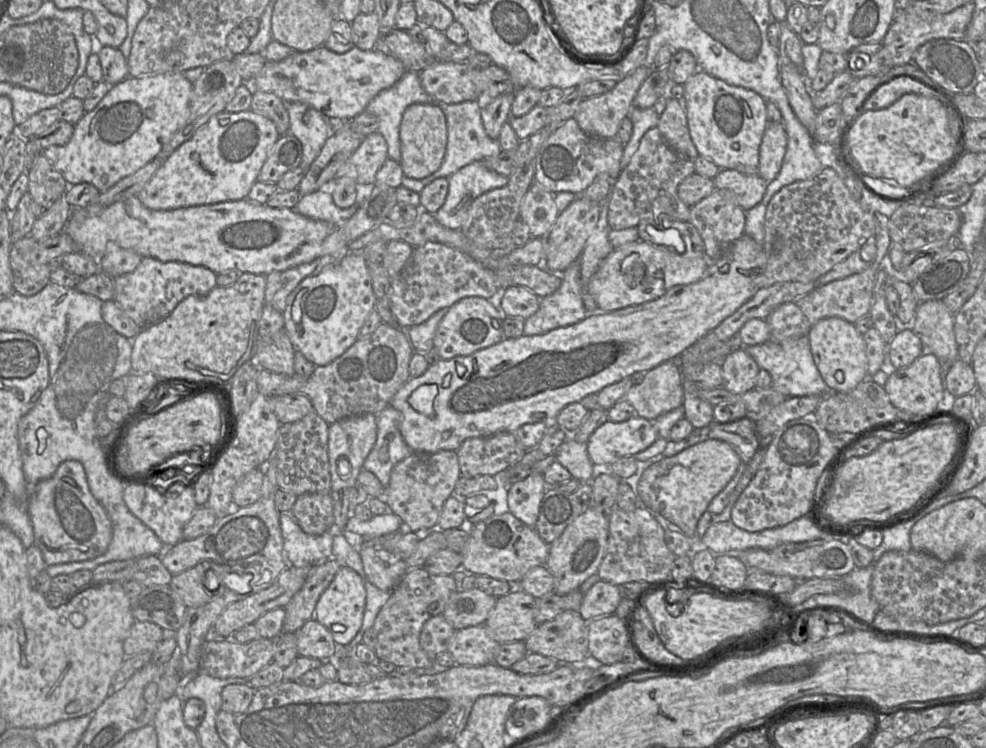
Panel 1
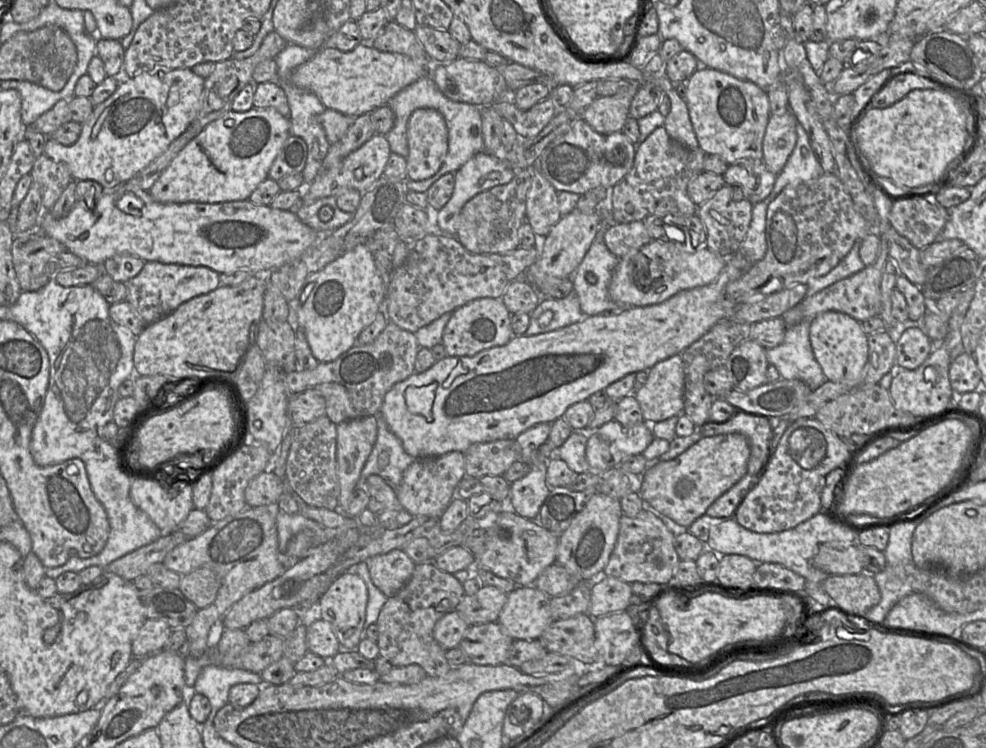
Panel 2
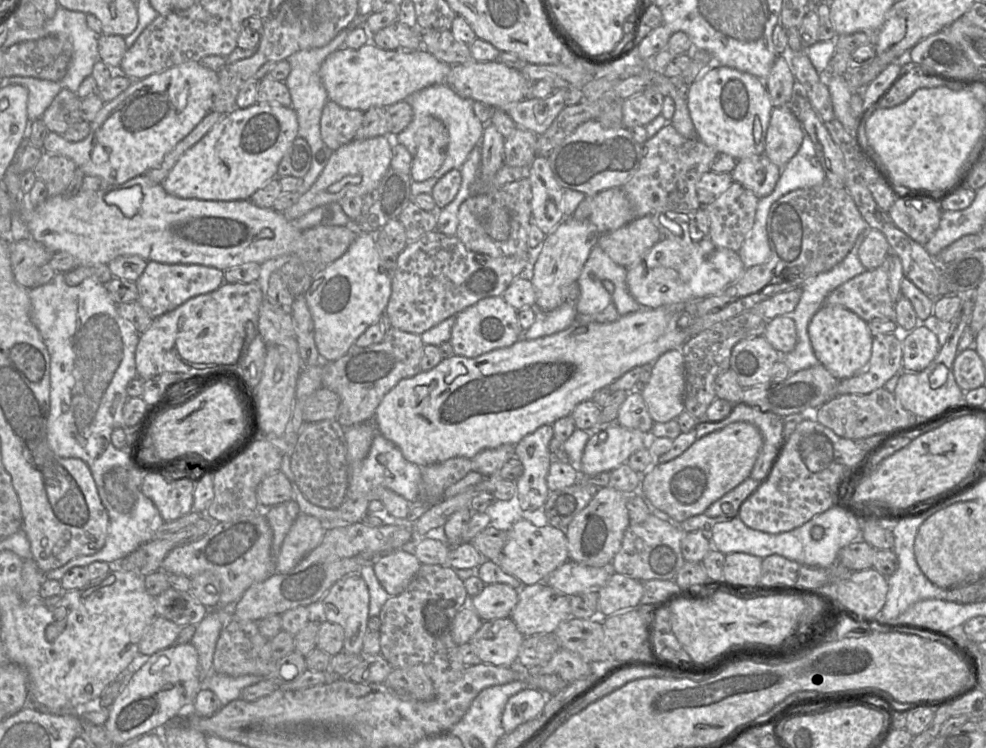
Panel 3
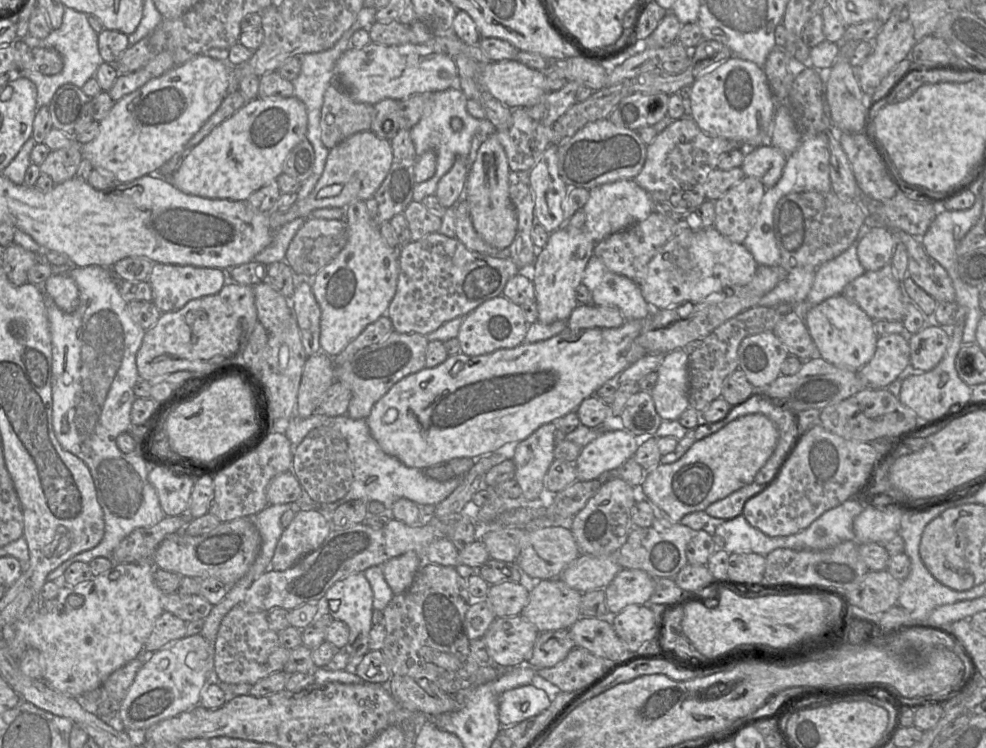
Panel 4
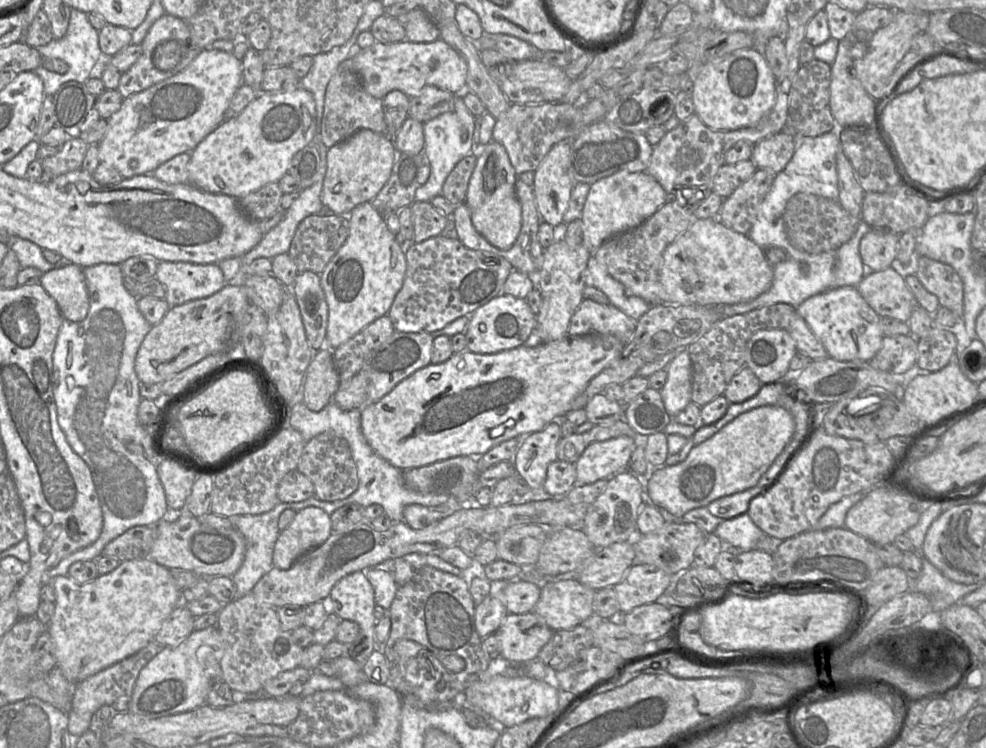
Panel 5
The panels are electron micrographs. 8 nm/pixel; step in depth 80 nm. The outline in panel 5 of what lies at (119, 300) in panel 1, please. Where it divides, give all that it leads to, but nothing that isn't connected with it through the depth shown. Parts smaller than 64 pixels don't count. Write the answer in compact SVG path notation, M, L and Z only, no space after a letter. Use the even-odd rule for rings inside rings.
M160 261L155 278L165 287L170 307L210 297L226 285L218 264Z

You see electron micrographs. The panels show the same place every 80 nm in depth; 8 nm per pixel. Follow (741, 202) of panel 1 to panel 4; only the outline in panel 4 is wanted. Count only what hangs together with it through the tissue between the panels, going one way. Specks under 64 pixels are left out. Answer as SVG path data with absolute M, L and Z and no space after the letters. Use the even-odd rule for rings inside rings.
M769 143L747 148L741 169L745 177L758 179L766 189L773 187L780 179L787 156Z

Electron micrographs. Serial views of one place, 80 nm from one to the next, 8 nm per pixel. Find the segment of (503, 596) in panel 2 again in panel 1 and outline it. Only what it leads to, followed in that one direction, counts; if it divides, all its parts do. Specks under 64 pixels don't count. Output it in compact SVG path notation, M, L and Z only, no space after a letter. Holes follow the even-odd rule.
M478 588L457 591L450 597L442 616L455 630L484 625L496 601L497 598Z

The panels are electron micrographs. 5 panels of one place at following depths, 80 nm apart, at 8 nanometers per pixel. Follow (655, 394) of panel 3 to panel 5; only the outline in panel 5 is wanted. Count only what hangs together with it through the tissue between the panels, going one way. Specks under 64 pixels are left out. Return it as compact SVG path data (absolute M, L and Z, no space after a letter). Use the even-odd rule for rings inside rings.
M687 349L666 367L667 380L660 394L666 412L674 418L691 402L692 363Z

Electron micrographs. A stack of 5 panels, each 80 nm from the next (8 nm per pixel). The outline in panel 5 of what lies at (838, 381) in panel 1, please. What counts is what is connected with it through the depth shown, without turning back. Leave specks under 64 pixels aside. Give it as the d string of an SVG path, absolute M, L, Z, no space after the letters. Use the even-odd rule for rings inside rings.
M854 286L831 288L805 300L797 308L812 332L837 361L870 361L881 349L885 337L879 316Z

